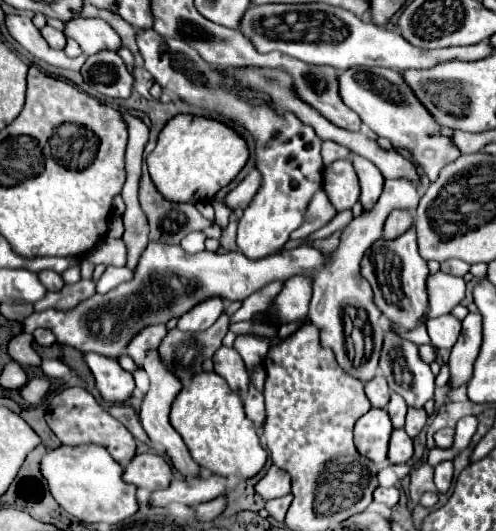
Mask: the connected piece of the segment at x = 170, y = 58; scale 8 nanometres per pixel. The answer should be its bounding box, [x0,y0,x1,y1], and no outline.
[137,28,323,260]

